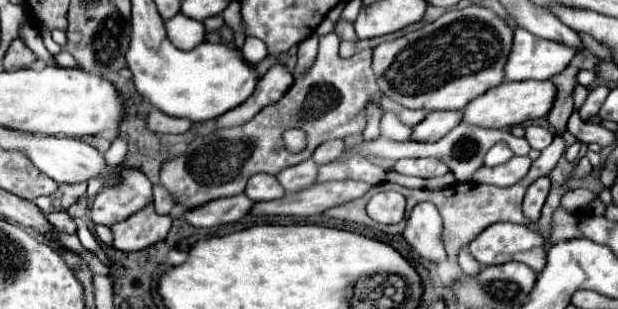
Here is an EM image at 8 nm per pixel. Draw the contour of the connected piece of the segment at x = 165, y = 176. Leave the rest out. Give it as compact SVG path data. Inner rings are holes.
M327 33L323 37L319 37L319 51L315 57L315 63L299 77L295 79L295 83L287 89L287 93L277 101L271 103L267 107L263 107L253 119L249 119L243 125L235 125L235 127L225 127L225 129L217 129L209 135L197 135L185 149L183 155L167 159L161 165L161 185L167 187L185 209L191 207L199 207L211 199L219 199L219 197L233 197L245 191L247 179L255 173L269 173L275 175L285 167L297 165L305 159L309 159L315 151L315 147L327 139L343 139L347 135L357 135L363 131L365 127L365 105L367 101L377 101L385 111L395 111L399 115L399 119L403 119L403 123L407 125L417 125L421 123L431 111L413 111L413 109L405 109L403 105L395 103L393 99L389 99L379 87L377 87L377 77L371 69L371 49L365 49L349 59L341 59L339 57L339 37L335 33ZM287 129L303 129L307 135L307 147L299 153L291 153L287 151L285 143L283 143L283 133Z

